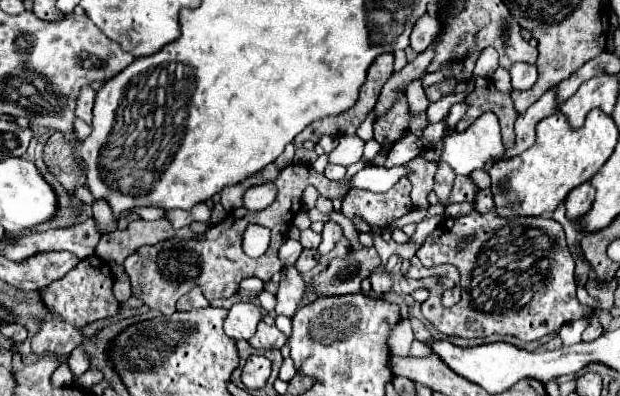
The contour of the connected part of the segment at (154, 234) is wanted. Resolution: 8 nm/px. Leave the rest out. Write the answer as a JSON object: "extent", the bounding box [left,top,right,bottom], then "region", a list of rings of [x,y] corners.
{"extent":[95,218,195,264],"region":[[[137,218],[137,220],[129,222],[129,226],[125,230],[115,230],[115,232],[103,234],[95,248],[95,254],[103,260],[115,260],[115,262],[123,264],[123,260],[131,252],[135,252],[139,246],[157,244],[159,240],[173,238],[173,236],[191,238],[195,234],[189,228],[175,230],[167,218],[159,218],[155,222]]]}

